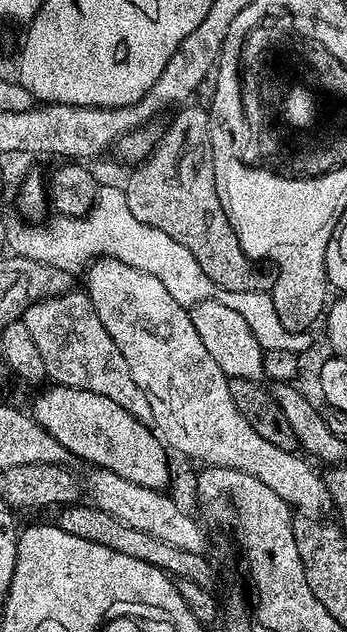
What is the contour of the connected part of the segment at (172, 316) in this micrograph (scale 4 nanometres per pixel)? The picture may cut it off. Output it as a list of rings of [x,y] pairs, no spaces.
[[[102,258],[84,272],[83,278],[84,290],[91,305],[95,305],[95,313],[99,313],[99,321],[111,333],[119,353],[123,353],[135,385],[151,401],[152,426],[170,448],[201,465],[230,467],[259,477],[267,489],[279,493],[298,512],[317,517],[325,506],[330,506],[322,472],[317,472],[304,454],[279,449],[279,445],[259,437],[247,417],[239,413],[231,398],[229,376],[215,365],[199,333],[195,333],[195,325],[191,325],[187,308],[167,293],[159,277],[151,277],[151,273],[143,273],[118,259]]]

